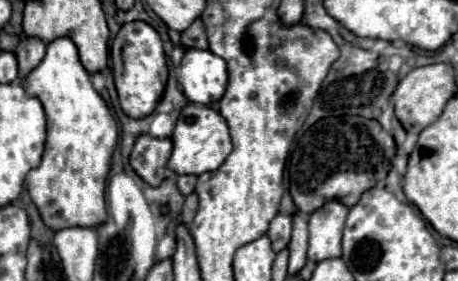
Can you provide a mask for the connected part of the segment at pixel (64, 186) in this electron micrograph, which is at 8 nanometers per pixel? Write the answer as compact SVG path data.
M61 36L47 44L43 60L27 74L23 88L37 96L47 114L47 144L43 160L27 174L27 190L43 222L51 230L71 226L99 226L107 218L105 182L117 146L117 124L109 106L91 84L91 74L79 62L73 40Z

